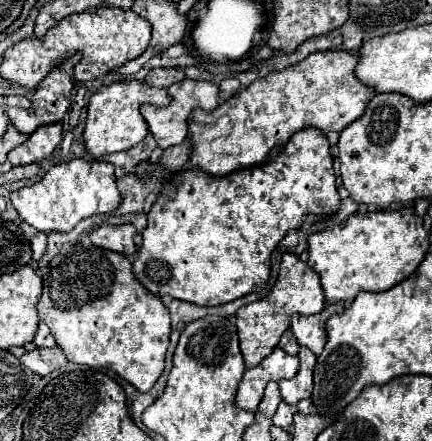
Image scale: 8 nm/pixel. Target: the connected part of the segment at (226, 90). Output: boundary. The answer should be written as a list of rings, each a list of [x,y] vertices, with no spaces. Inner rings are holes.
[[[227,78],[227,80],[223,80],[223,82],[219,84],[219,92],[221,92],[221,98],[223,98],[223,100],[231,98],[237,90],[239,90],[239,80],[237,80],[237,78]]]

